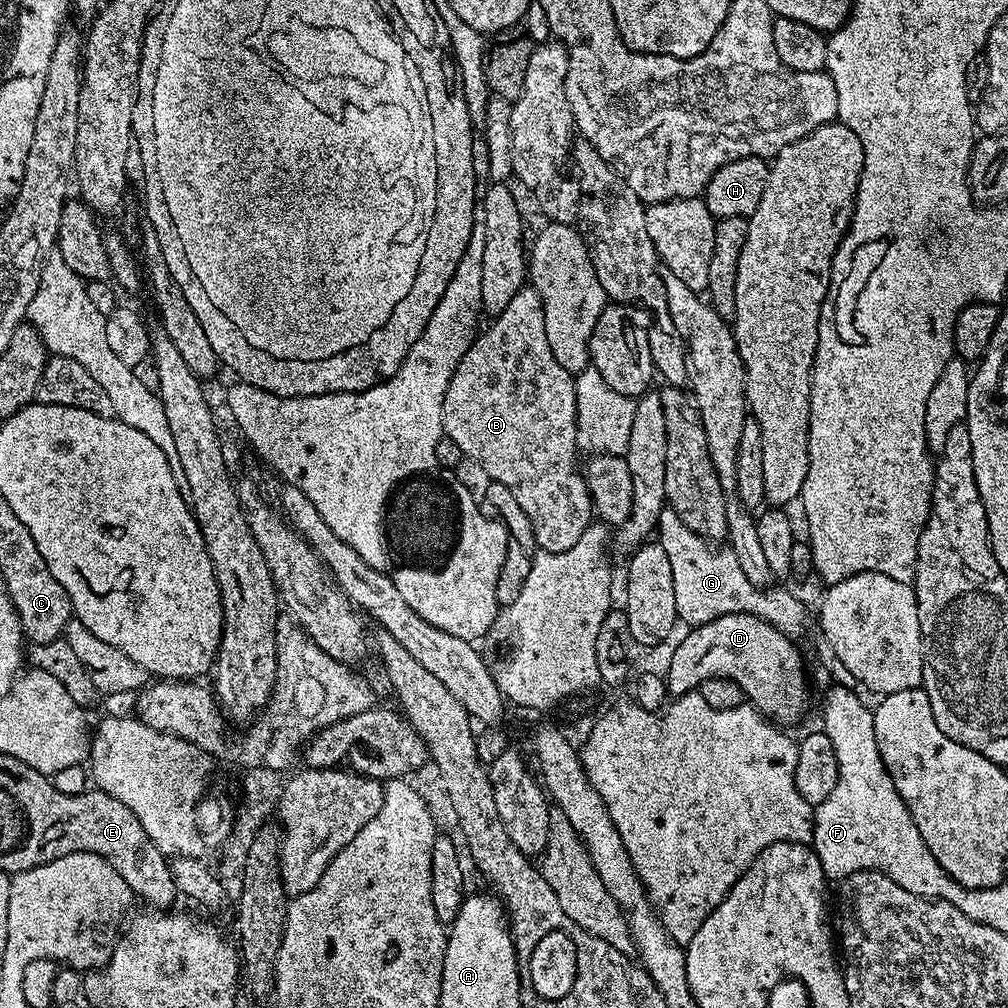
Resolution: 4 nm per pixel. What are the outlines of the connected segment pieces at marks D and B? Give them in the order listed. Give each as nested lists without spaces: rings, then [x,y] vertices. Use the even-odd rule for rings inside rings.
[[[734,612],[719,616],[718,619],[693,627],[676,646],[670,656],[665,684],[669,695],[682,698],[688,690],[695,691],[702,681],[712,677],[726,678],[744,687],[744,680],[736,676],[740,668],[736,664],[744,664],[744,660],[760,660],[764,652],[760,652],[760,640],[772,640],[772,627],[769,621],[753,613]],[[768,627],[768,632],[764,628]]]
[[[534,287],[520,288],[518,294],[506,302],[506,308],[507,311],[500,314],[505,316],[498,317],[493,328],[477,335],[462,358],[464,372],[456,372],[452,376],[444,399],[444,434],[464,451],[461,453],[467,459],[478,462],[491,480],[502,483],[514,494],[515,501],[522,506],[533,526],[537,549],[568,551],[594,520],[585,477],[576,473],[572,462],[572,451],[576,448],[578,437],[574,384],[570,376],[560,376],[560,388],[556,388],[556,392],[544,392],[544,396],[540,396],[540,392],[516,392],[520,384],[528,384],[528,380],[520,380],[520,376],[528,376],[528,372],[516,372],[516,364],[512,364],[512,360],[524,360],[524,356],[520,356],[520,352],[516,352],[516,356],[508,356],[504,348],[512,348],[512,336],[520,336],[520,340],[524,340],[524,332],[546,332],[546,322],[542,298]],[[500,364],[508,364],[508,372],[504,372]],[[460,376],[468,380],[468,416],[464,416],[464,380],[460,380]]]

